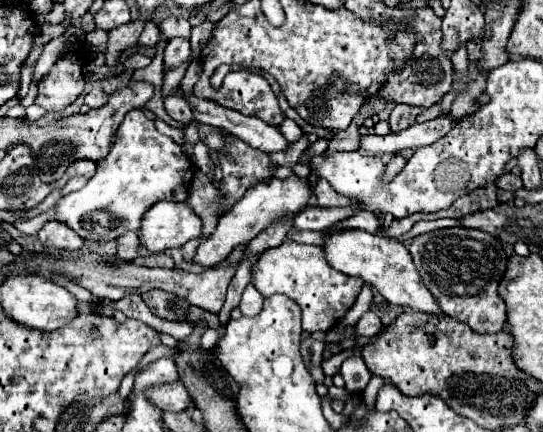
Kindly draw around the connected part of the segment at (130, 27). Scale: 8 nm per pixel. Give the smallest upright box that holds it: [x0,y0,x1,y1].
[104,20,146,66]

